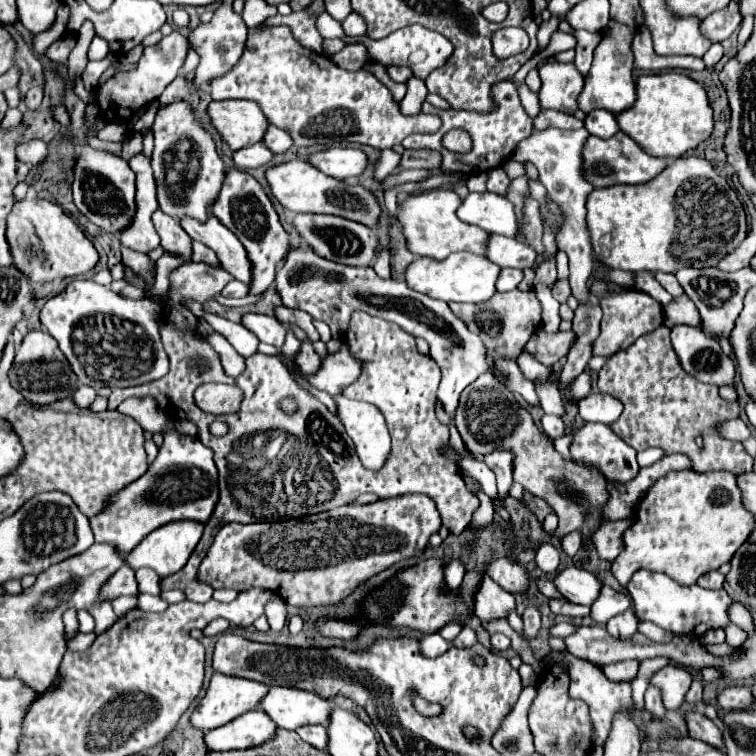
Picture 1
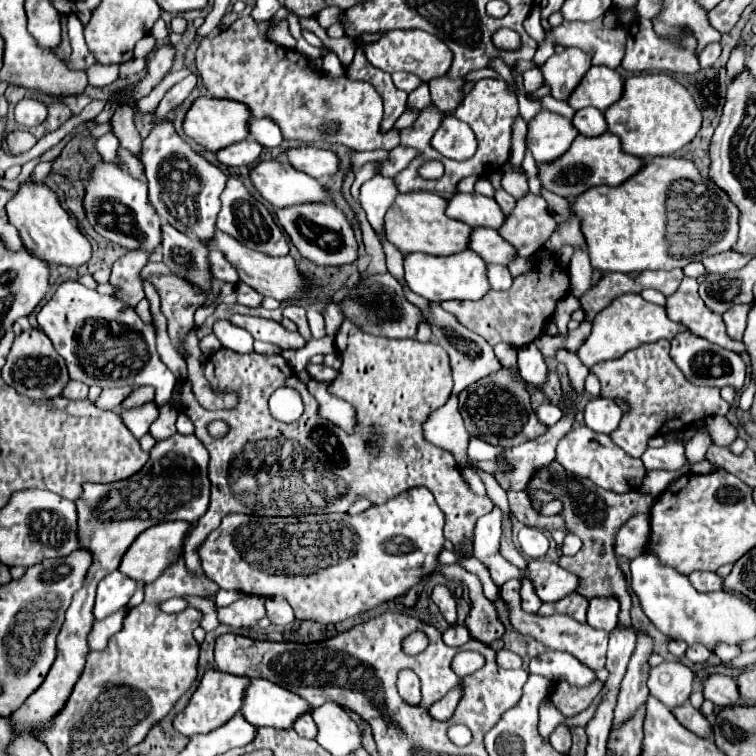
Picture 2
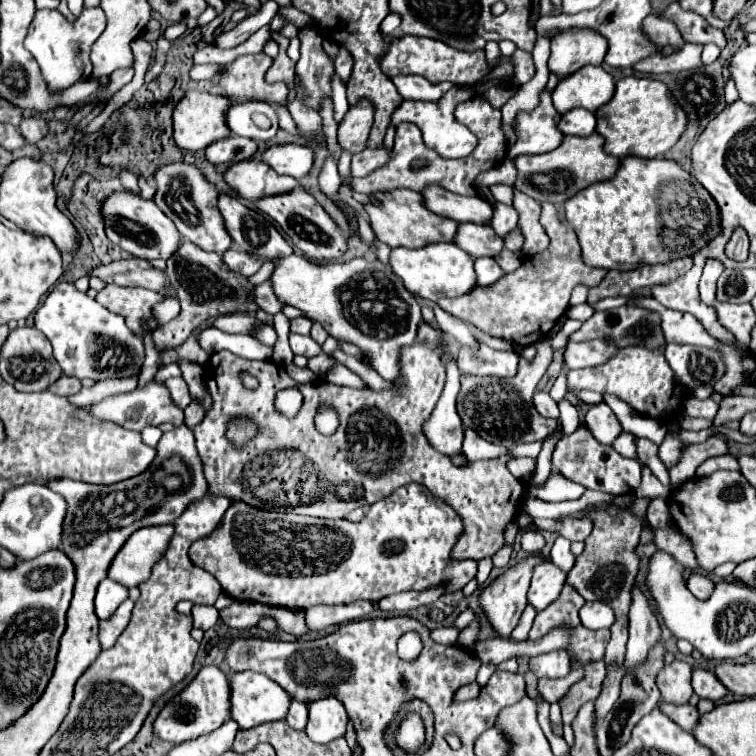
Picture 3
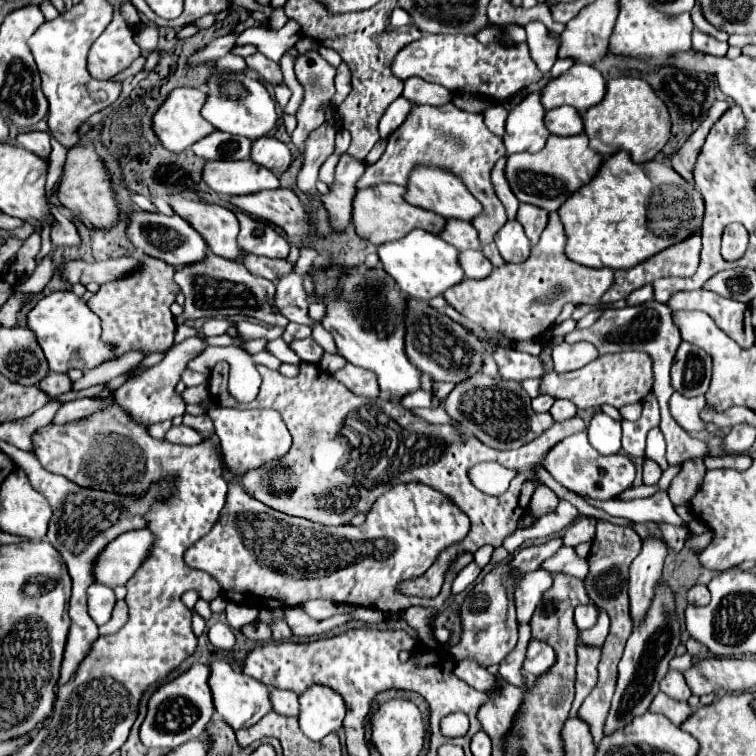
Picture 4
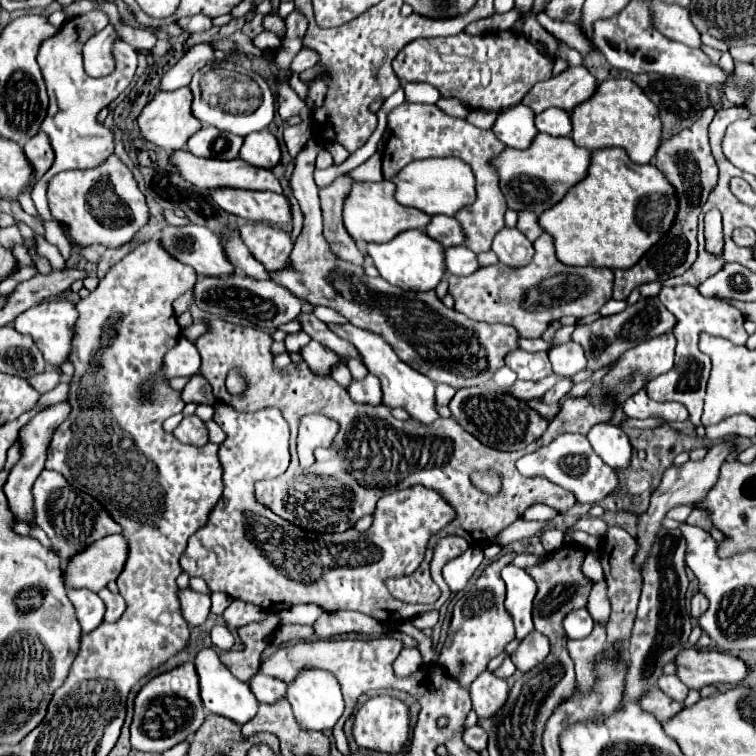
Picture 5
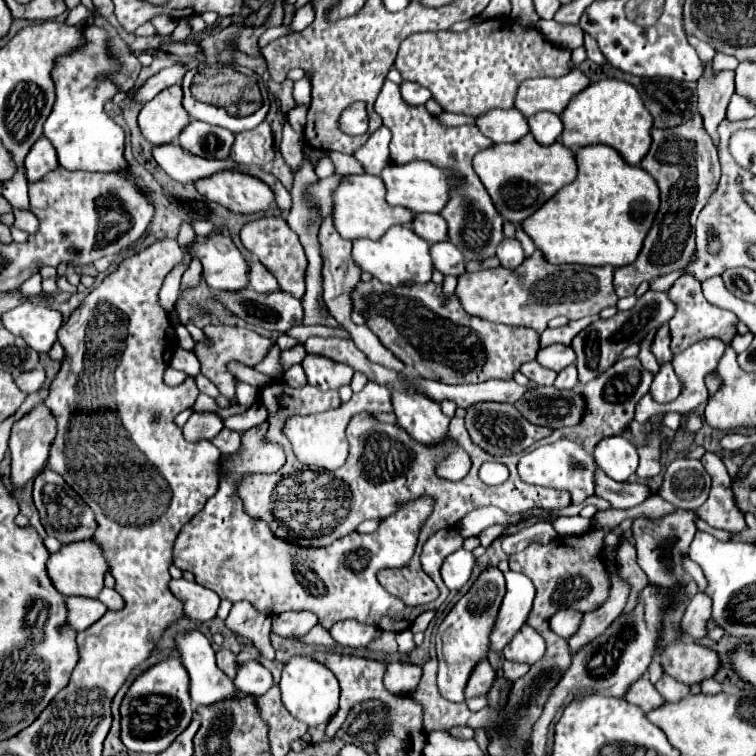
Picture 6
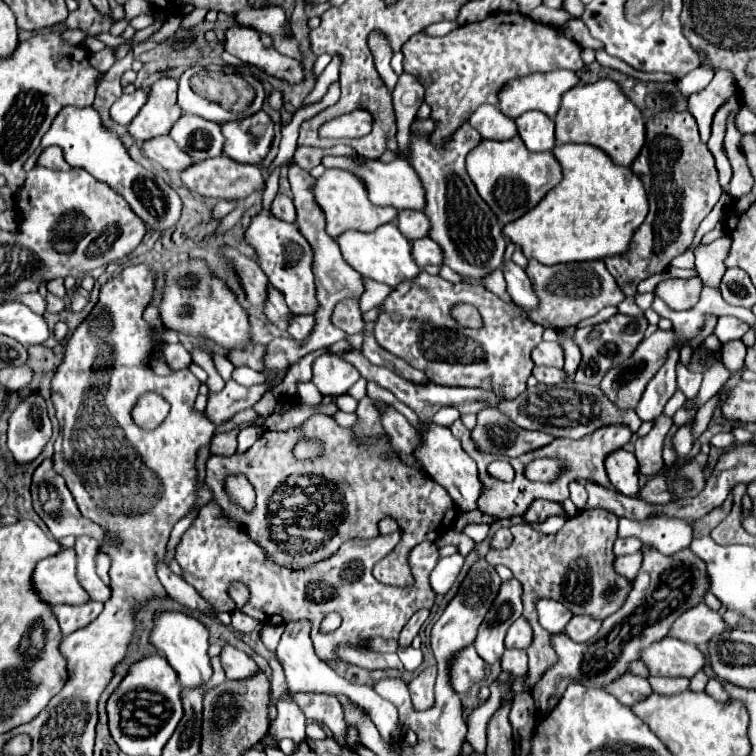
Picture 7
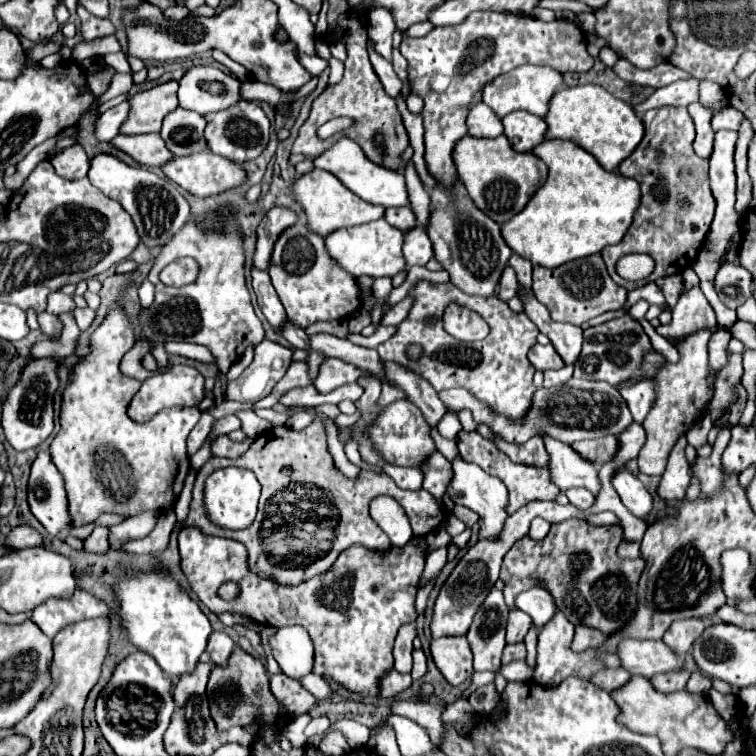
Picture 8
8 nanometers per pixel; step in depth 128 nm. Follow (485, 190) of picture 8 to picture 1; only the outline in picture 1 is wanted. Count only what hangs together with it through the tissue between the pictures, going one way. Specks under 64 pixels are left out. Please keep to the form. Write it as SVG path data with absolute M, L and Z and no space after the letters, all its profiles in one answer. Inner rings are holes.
M622 132L614 134L608 140L590 136L582 146L582 160L584 160L584 164L582 164L584 178L594 188L608 188L614 184L642 184L642 182L648 182L654 176L658 176L660 170L664 170L664 166L666 166L664 158L646 154L644 150L638 148L638 144L634 144L634 140L630 140Z

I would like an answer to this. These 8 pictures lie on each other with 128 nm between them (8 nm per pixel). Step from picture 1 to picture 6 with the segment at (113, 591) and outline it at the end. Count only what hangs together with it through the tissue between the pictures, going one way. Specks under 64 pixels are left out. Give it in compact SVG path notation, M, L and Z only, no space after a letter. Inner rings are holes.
M66 598L66 608L68 608L68 626L74 628L76 632L86 630L92 622L100 618L108 610L107 607L97 598Z

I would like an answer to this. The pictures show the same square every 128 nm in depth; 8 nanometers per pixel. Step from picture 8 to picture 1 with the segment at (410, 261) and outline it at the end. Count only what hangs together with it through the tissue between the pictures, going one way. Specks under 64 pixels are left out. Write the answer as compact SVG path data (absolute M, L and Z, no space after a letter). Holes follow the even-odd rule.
M502 268L500 270L500 276L498 276L498 282L496 282L496 290L498 292L508 292L508 290L514 290L522 280L522 270L516 270L516 268Z

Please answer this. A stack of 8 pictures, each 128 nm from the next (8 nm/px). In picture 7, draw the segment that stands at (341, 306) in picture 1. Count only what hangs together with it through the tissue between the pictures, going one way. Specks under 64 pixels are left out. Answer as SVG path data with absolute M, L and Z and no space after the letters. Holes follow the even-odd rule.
M536 366L532 374L538 378L538 382L542 382L542 384L550 384L550 386L552 386L552 384L560 384L560 382L566 382L566 380L568 380L568 374L566 374L564 370L560 370L560 368Z

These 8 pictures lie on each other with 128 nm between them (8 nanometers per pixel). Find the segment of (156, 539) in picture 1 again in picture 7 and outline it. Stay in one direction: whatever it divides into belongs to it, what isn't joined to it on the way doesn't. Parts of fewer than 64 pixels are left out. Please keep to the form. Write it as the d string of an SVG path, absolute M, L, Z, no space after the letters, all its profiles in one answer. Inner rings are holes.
M72 548L38 560L32 574L32 586L34 592L52 606L76 606L88 600L88 594L76 580L76 554Z

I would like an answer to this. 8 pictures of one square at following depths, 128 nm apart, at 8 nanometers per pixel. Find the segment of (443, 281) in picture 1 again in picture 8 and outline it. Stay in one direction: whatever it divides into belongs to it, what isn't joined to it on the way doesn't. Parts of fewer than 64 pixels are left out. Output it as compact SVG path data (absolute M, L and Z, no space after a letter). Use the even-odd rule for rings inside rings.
M384 218L360 224L360 226L350 226L350 228L338 228L330 236L324 238L328 254L352 276L394 276L400 270L406 270L406 262L402 256L402 232L392 228Z

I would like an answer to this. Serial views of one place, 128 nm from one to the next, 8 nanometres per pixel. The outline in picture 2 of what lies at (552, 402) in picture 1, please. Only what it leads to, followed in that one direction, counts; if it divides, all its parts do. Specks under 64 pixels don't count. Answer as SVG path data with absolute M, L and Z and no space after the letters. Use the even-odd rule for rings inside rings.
M526 344L518 350L518 368L522 378L532 386L542 386L548 376L548 368L544 364L542 352L536 344Z

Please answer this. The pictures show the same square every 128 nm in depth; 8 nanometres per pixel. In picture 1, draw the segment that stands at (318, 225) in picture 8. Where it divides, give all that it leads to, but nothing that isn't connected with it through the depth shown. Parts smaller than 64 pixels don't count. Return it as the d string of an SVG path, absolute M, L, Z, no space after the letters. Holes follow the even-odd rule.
M426 190L420 194L410 194L404 202L398 204L396 220L402 228L406 248L418 256L428 256L436 260L444 260L452 252L472 252L472 254L484 254L484 244L488 240L488 232L484 232L478 226L470 226L456 218L456 208L460 206L460 198L452 190Z

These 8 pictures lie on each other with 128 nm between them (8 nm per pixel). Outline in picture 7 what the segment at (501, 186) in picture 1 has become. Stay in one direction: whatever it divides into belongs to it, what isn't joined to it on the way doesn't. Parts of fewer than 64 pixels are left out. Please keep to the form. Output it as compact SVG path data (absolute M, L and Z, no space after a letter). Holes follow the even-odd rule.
M506 262L502 266L502 270L504 270L504 278L508 282L508 294L512 296L512 302L524 310L536 312L538 296L532 292L532 284L530 284L530 278L526 276L526 272L520 266L516 266L514 262Z

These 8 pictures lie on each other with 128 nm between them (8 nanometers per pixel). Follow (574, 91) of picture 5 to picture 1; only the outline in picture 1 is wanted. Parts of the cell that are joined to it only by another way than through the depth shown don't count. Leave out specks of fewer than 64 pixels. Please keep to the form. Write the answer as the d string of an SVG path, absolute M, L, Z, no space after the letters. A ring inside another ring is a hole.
M610 22L604 28L604 40L600 42L600 48L596 48L592 70L586 76L584 90L578 98L578 108L582 112L588 114L596 108L620 112L620 110L626 110L636 100L636 84L632 76L632 50L630 50L632 36L634 36L634 30L618 22Z

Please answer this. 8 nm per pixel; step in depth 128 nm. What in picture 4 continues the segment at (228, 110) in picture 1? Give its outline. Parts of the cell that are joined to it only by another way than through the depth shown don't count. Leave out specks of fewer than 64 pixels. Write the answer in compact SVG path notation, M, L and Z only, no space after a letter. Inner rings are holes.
M176 88L168 94L168 98L162 102L162 106L152 116L152 130L164 148L168 148L172 152L182 152L182 150L190 148L196 140L200 140L212 132L212 126L200 116L204 98L206 98L206 94L198 88Z

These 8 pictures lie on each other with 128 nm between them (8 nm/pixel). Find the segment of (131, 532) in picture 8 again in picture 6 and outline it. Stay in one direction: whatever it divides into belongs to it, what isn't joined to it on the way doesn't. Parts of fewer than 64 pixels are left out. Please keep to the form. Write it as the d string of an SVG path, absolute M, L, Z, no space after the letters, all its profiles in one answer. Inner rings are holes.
M44 468L34 480L34 504L40 512L40 520L46 532L64 544L76 540L90 540L98 526L92 510L84 504L84 500L80 500L80 496L64 482L64 478L50 468Z

